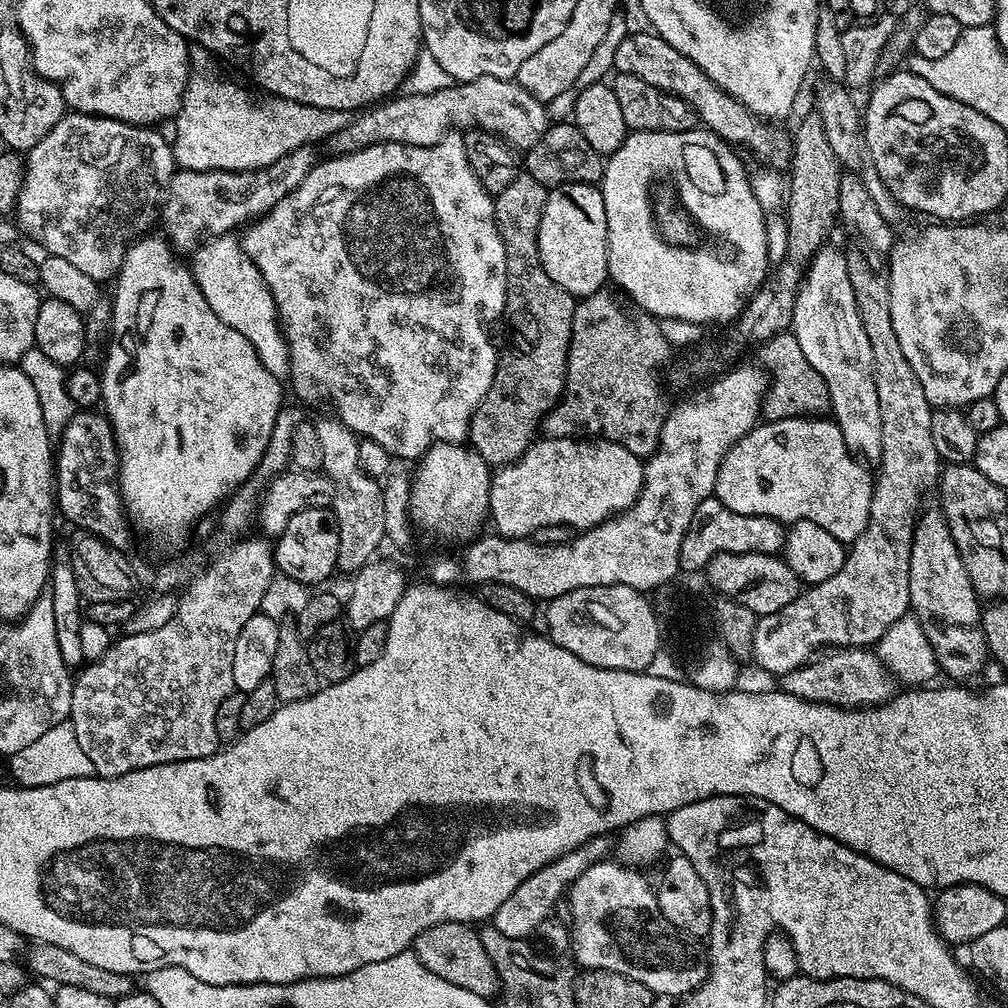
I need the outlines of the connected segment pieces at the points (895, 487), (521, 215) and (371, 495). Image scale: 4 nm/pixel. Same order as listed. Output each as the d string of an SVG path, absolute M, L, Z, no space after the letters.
M864 250L847 253L850 286L854 286L854 302L858 302L858 314L862 318L862 330L870 341L870 354L874 354L874 386L878 390L878 410L882 410L882 454L878 461L880 473L875 473L870 498L870 514L866 530L851 541L847 549L842 570L826 582L818 582L805 587L790 606L782 606L769 616L761 616L756 621L751 659L764 672L776 678L801 664L808 663L821 650L834 648L868 648L875 645L898 622L910 612L910 550L912 535L916 529L918 513L921 511L920 495L924 488L935 489L942 471L942 461L938 450L934 450L934 438L930 435L930 418L934 411L918 382L918 374L910 370L906 354L898 343L898 334L894 334L894 322L890 322L890 290L888 277L871 264L869 253Z
M518 174L514 178L514 182L510 182L510 186L506 186L506 190L495 193L496 201L496 225L500 231L502 242L506 246L506 270L508 271L508 289L506 290L506 302L504 303L504 316L508 324L512 327L512 345L508 349L499 353L496 361L496 373L494 374L494 382L490 386L490 390L486 394L486 398L478 406L478 410L474 410L470 430L468 431L468 440L471 447L475 448L478 454L482 454L482 458L489 466L503 466L514 463L537 439L538 433L541 431L544 423L544 415L557 402L564 393L564 383L566 382L566 366L568 365L568 347L570 346L570 338L572 337L572 323L574 322L574 310L576 309L578 300L566 290L562 290L562 286L558 286L558 282L554 282L554 278L550 278L550 274L546 274L546 270L542 266L542 258L538 250L538 226L542 222L542 210L546 206L546 198L549 189L542 186L542 182L534 182L534 178L530 178L526 174Z
M328 414L325 420L317 419L315 421L318 430L318 439L322 442L322 472L332 482L332 502L331 510L338 518L338 562L337 569L342 573L349 572L355 574L369 563L377 555L380 543L385 543L385 511L383 509L383 490L382 484L375 476L371 476L364 471L359 460L360 440L355 432L351 432L348 427L335 415Z

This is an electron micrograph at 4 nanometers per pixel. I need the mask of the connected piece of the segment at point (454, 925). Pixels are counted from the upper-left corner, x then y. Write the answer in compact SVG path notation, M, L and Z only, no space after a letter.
M442 922L438 926L430 926L430 930L422 930L422 934L418 934L411 951L416 953L430 974L438 974L438 978L446 978L446 982L454 982L454 986L470 990L470 994L492 998L499 993L500 979L475 927L458 922Z

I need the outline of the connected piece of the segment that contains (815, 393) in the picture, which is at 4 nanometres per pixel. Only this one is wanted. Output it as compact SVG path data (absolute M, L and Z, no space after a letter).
M791 331L780 332L764 344L759 345L759 367L768 374L768 389L764 394L762 416L765 421L785 420L791 416L811 416L820 418L831 409L830 390L826 386L826 378L806 362L802 350L798 346L798 338Z

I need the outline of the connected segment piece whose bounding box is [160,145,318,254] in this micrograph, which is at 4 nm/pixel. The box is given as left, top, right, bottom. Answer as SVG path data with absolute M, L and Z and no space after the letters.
M308 145L283 155L282 158L270 166L258 168L254 171L186 171L177 169L171 178L167 197L161 208L160 227L163 235L173 249L180 254L190 254L197 250L207 240L214 237L229 235L249 220L257 219L269 212L278 202L292 193L306 178L313 166L318 162L316 150Z

